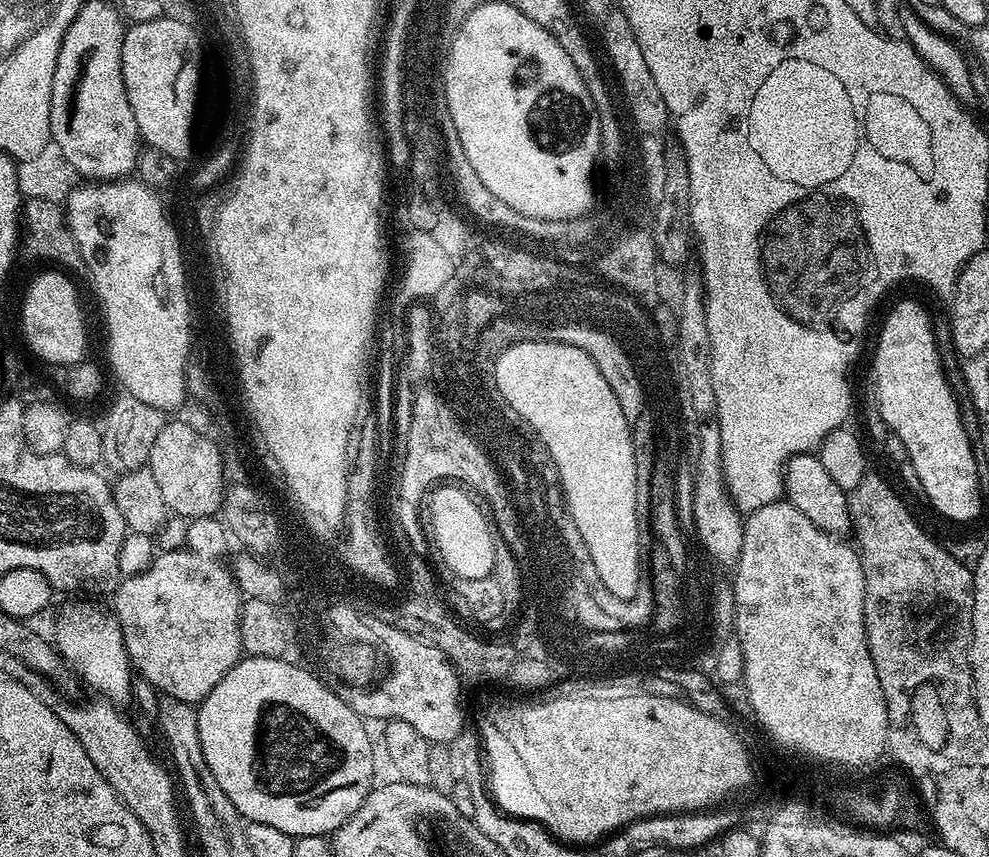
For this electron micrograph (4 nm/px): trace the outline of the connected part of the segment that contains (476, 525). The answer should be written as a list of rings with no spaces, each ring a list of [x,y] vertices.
[[[449,482],[441,483],[431,489],[426,500],[426,520],[430,525],[430,540],[434,548],[440,551],[445,566],[449,568],[447,571],[453,577],[458,580],[486,578],[491,576],[494,570],[494,556],[498,540],[487,516],[476,512],[476,508],[472,508],[472,504],[468,504],[468,500],[460,496],[461,492],[462,490],[454,492]]]

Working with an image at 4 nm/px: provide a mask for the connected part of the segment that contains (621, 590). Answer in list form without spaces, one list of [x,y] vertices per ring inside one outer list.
[[[518,341],[509,344],[497,358],[496,376],[502,396],[529,423],[549,452],[557,468],[564,501],[606,589],[614,594],[614,598],[634,598],[642,578],[641,517],[636,516],[638,480],[630,472],[628,432],[622,430],[620,408],[614,406],[614,390],[606,386],[606,378],[602,378],[598,366],[594,366],[594,358],[590,358],[586,350],[560,341]]]

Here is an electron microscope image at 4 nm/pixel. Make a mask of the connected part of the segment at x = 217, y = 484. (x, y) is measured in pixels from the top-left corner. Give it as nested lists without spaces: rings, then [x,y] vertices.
[[[169,419],[158,430],[146,467],[154,474],[169,513],[185,518],[215,517],[221,511],[226,487],[226,469],[220,448],[199,428],[191,428],[183,419]]]

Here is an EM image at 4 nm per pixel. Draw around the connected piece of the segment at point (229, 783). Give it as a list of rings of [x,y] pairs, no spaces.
[[[245,655],[240,661],[224,675],[210,694],[206,694],[204,701],[196,708],[198,718],[198,738],[202,738],[202,754],[206,754],[206,766],[210,766],[210,774],[218,778],[218,786],[226,790],[226,798],[234,802],[236,809],[248,822],[266,822],[266,826],[274,826],[282,830],[282,834],[290,834],[294,838],[302,836],[328,836],[344,825],[362,806],[362,802],[372,791],[372,742],[364,732],[360,732],[362,720],[352,715],[352,708],[331,688],[320,680],[315,671],[301,666],[299,663],[291,664],[288,658],[258,658]]]

